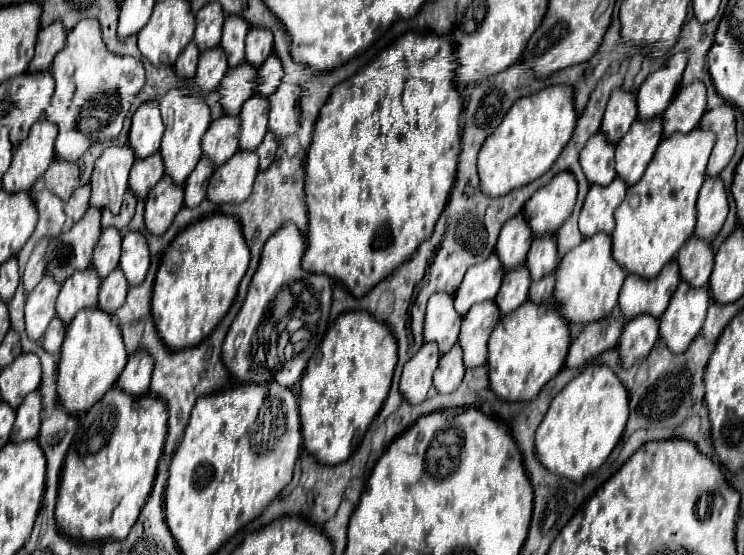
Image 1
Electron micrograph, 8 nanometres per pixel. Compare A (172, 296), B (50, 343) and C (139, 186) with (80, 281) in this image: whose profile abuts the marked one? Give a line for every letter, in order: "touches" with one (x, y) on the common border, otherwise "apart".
A: apart
B: touches (61, 320)
C: apart

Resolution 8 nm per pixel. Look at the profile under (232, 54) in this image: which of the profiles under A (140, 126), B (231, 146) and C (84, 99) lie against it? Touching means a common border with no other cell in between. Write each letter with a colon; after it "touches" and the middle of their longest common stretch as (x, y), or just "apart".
A: apart
B: apart
C: apart

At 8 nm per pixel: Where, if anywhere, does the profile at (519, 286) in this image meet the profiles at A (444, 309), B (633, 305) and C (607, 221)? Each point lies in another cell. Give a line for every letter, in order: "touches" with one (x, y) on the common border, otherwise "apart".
A: apart
B: apart
C: apart

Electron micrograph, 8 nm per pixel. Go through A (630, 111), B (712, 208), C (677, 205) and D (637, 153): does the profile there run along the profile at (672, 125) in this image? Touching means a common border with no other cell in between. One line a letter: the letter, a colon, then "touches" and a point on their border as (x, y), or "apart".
A: apart
B: apart
C: touches (680, 132)
D: touches (662, 126)

